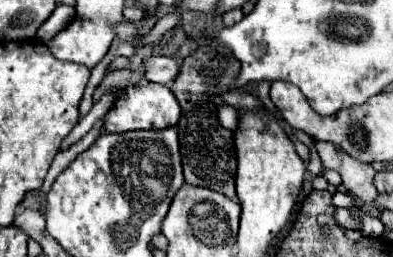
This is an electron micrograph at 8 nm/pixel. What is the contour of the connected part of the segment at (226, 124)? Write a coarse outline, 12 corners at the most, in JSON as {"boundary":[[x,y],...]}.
{"boundary":[[219,106],[219,122],[227,130],[237,128],[239,114],[233,106]]}

